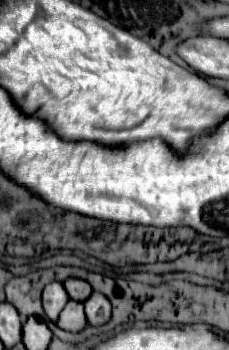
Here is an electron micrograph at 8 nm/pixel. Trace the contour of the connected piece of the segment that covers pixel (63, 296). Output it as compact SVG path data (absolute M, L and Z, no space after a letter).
M61 283L45 285L45 289L43 289L43 309L45 309L45 315L51 321L57 321L57 315L61 313L61 309L65 307L67 301L69 301L69 295L67 295L67 291Z

